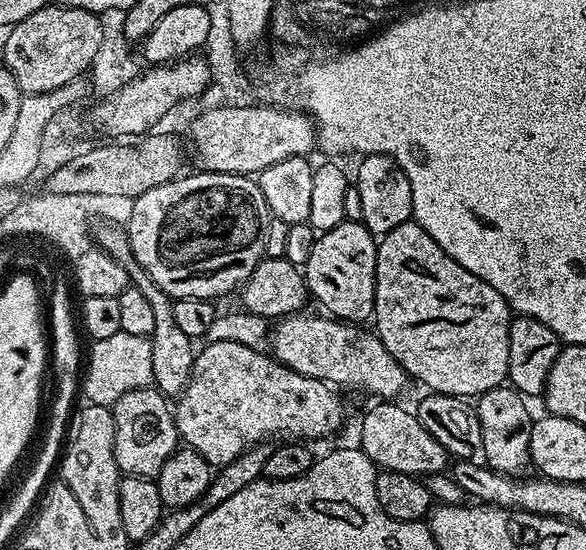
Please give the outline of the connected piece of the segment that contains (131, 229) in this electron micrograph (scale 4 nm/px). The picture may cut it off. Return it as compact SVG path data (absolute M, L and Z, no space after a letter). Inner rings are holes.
M203 171L189 172L187 175L181 175L170 183L162 183L158 187L154 187L150 191L146 191L141 197L135 198L131 202L132 210L128 213L128 225L126 224L126 232L130 239L130 251L134 255L134 259L146 271L146 275L150 275L150 279L154 279L156 286L168 294L173 299L181 297L189 297L190 299L202 299L203 301L212 301L216 297L224 297L227 293L232 293L241 288L244 282L250 279L250 275L254 271L254 267L258 267L258 263L263 261L266 256L266 239L268 238L268 222L270 214L266 207L266 199L262 199L262 191L259 184L251 176L243 173L206 173Z

